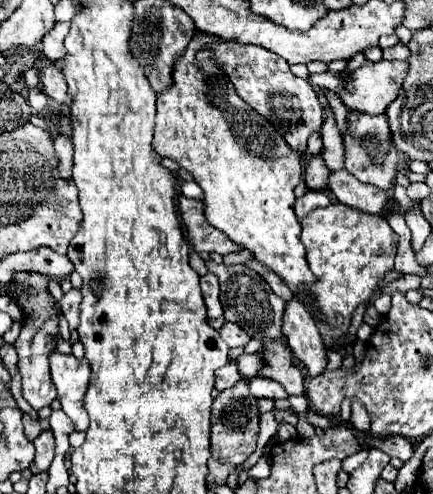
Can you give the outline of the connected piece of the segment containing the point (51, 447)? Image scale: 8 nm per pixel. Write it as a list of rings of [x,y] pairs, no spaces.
[[[43,431],[35,441],[35,459],[31,463],[31,473],[43,473],[49,471],[49,465],[53,461],[53,451],[55,451],[55,441],[53,441],[53,433],[51,431]]]

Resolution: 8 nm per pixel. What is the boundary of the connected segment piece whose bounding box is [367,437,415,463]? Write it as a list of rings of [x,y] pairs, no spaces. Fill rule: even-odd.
[[[369,437],[367,443],[369,443],[371,447],[383,449],[383,451],[385,451],[387,455],[391,455],[391,457],[399,457],[403,463],[409,461],[409,459],[413,457],[413,453],[415,453],[411,441],[407,441],[407,439],[403,439],[403,437],[387,437],[387,439],[373,439],[373,437]]]

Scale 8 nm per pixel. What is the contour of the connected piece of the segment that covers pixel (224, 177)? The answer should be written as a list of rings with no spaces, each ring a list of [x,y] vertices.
[[[193,33],[185,53],[177,57],[173,65],[173,85],[163,89],[157,95],[157,117],[155,117],[155,151],[161,157],[169,157],[177,161],[183,169],[191,171],[197,185],[205,193],[205,217],[207,221],[229,235],[231,241],[243,243],[255,259],[277,275],[281,275],[287,285],[297,293],[297,285],[313,283],[315,277],[305,261],[305,247],[301,243],[301,225],[295,217],[293,189],[301,181],[303,165],[297,153],[287,147],[283,137],[273,129],[273,125],[259,113],[255,113],[237,93],[231,81],[219,65],[215,65],[213,57],[207,61],[197,61],[197,51],[203,45],[213,45],[215,41],[223,41],[221,37],[211,37],[209,33]]]

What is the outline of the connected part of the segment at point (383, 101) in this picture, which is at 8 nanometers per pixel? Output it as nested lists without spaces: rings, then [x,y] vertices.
[[[367,61],[361,69],[353,71],[349,75],[349,81],[339,81],[339,73],[309,73],[309,81],[319,85],[319,87],[327,87],[331,91],[335,91],[343,105],[349,109],[357,109],[357,111],[365,111],[365,113],[383,113],[385,107],[395,101],[395,97],[399,95],[401,83],[407,77],[407,61]]]

